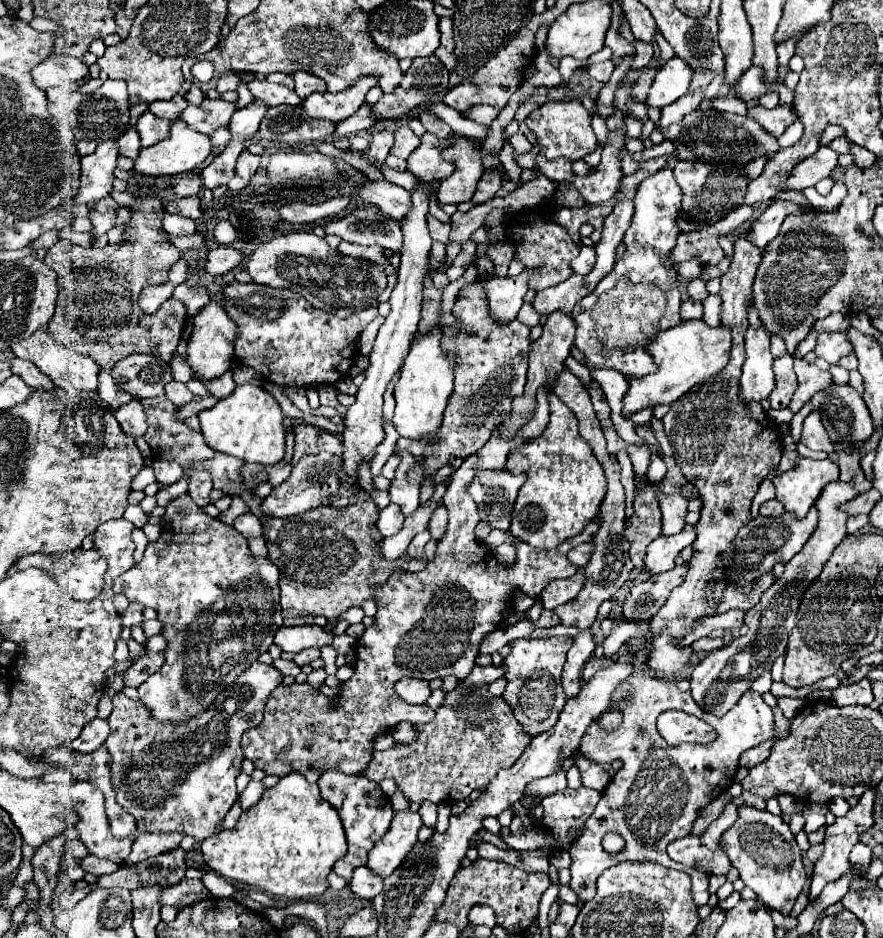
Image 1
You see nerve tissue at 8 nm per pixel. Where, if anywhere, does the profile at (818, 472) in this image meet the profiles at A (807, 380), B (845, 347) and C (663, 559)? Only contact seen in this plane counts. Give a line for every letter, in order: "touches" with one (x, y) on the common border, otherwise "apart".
A: apart
B: apart
C: apart

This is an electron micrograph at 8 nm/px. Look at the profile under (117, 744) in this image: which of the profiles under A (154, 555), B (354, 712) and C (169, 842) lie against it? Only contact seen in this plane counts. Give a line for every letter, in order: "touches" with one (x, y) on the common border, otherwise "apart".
A: touches (199, 712)
B: touches (258, 723)
C: touches (163, 832)

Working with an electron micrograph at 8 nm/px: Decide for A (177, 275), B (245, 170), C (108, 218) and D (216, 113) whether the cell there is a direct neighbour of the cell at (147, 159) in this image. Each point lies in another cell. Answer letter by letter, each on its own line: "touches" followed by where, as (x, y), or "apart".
A: apart
B: apart
C: apart
D: touches (193, 128)

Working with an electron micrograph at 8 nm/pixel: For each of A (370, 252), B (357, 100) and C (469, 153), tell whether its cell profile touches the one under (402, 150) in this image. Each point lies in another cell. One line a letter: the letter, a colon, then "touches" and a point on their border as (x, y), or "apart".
A: apart
B: apart
C: apart

